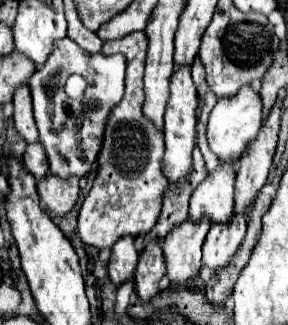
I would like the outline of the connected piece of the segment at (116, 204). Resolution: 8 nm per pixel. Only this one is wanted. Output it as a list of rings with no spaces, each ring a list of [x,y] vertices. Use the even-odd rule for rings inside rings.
[[[131,32],[119,40],[109,40],[103,42],[101,54],[125,54],[127,58],[127,82],[125,82],[125,96],[123,100],[109,112],[107,124],[105,124],[105,134],[103,134],[103,146],[99,150],[97,156],[97,178],[93,180],[93,188],[89,190],[89,194],[85,196],[85,202],[79,210],[79,238],[83,244],[93,246],[97,250],[101,248],[111,248],[115,244],[117,238],[125,236],[125,234],[133,234],[139,236],[141,232],[149,232],[161,212],[161,204],[163,204],[163,196],[169,190],[169,180],[161,170],[161,160],[163,160],[163,152],[165,152],[165,142],[163,142],[163,130],[159,130],[149,118],[145,118],[143,114],[143,102],[145,102],[145,94],[143,94],[143,68],[145,68],[145,54],[147,54],[147,36],[145,32]]]

